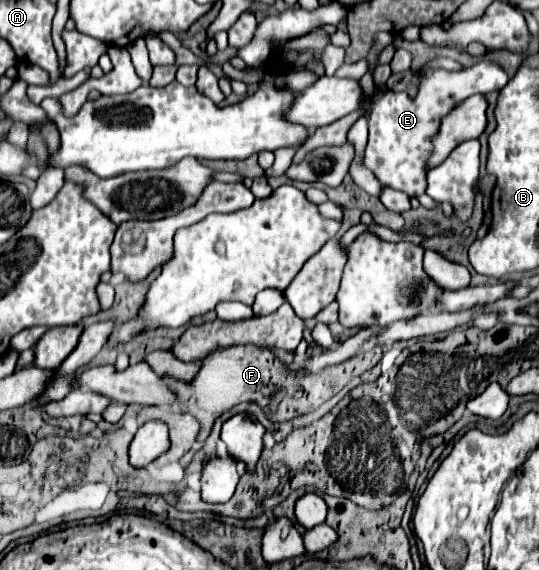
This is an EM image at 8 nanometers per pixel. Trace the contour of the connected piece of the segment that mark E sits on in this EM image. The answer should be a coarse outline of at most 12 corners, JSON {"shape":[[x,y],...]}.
{"shape":[[494,60],[434,70],[420,94],[366,102],[362,164],[412,198],[440,118],[472,94],[502,90]]}

